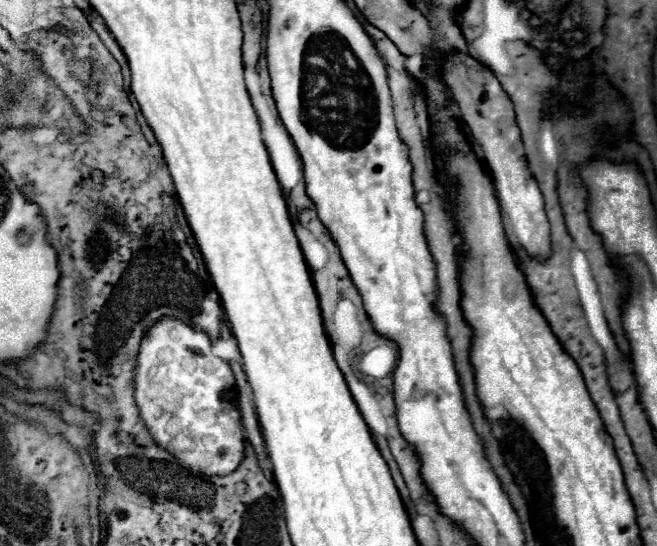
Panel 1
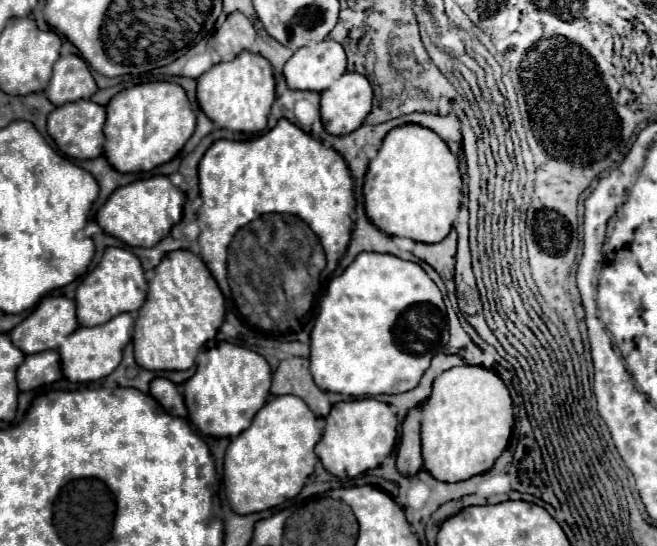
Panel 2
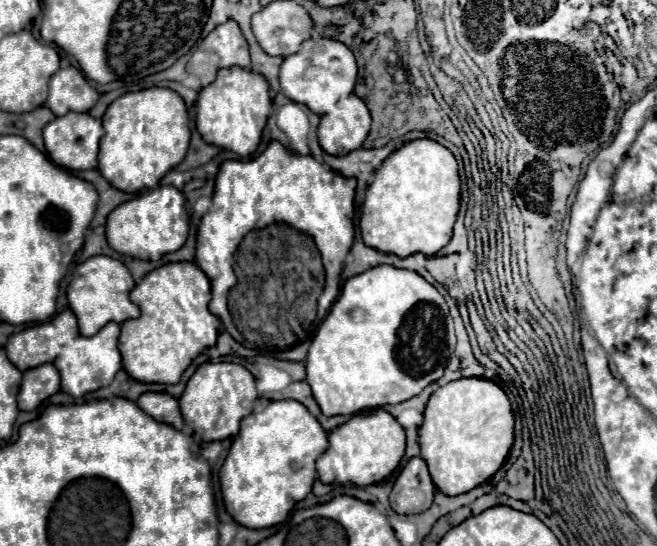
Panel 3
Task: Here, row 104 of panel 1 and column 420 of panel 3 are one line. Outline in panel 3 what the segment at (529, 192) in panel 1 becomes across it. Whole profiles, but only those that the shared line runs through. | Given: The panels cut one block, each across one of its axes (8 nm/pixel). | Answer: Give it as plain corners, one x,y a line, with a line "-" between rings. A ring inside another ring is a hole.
412,458
398,474
390,506
398,514
420,514
432,506
436,486
428,474
426,462
422,458

